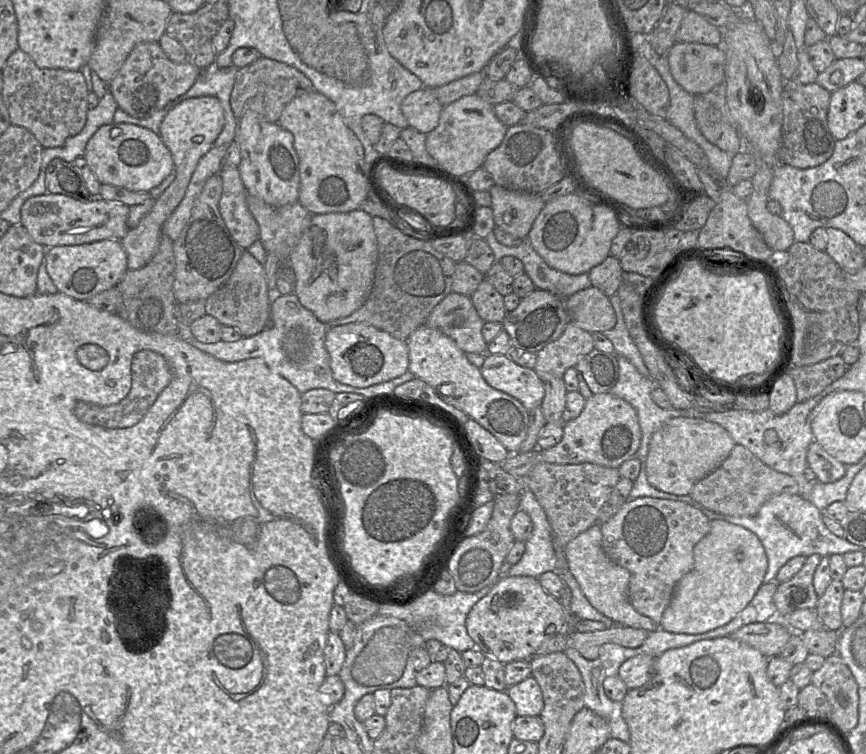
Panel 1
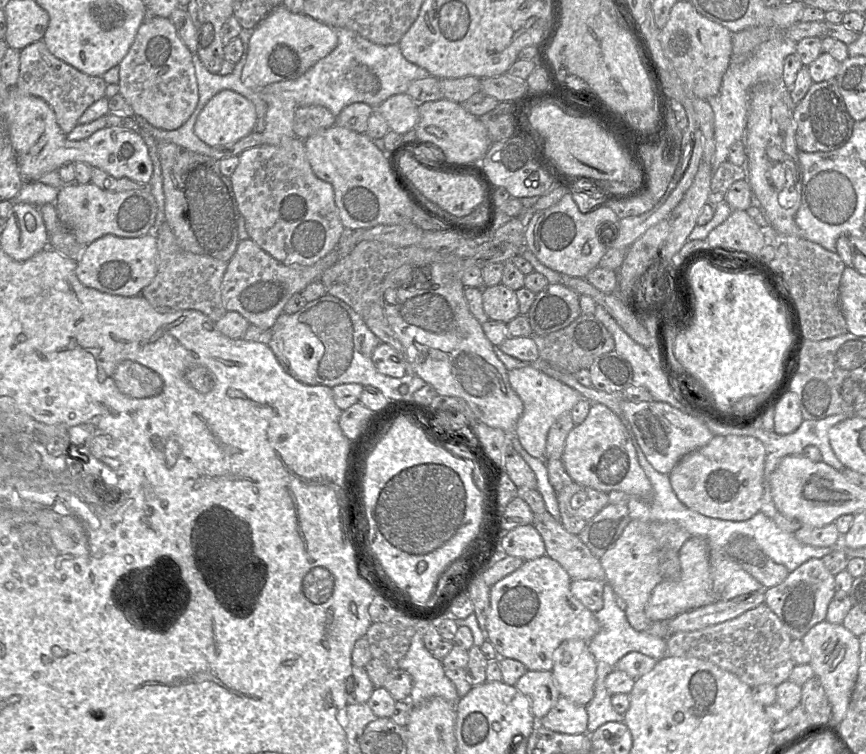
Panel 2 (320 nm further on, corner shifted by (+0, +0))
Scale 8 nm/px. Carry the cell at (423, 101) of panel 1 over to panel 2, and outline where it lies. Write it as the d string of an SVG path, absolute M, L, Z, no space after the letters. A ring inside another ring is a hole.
M407 93L393 95L374 109L382 115L390 130L400 135L415 128L419 120L418 106Z

